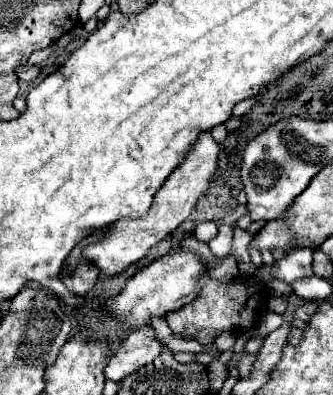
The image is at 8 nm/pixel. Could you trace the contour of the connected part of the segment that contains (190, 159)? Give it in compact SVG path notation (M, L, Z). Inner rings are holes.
M208 131L202 133L200 139L196 139L192 149L184 157L184 161L176 167L176 171L170 173L170 177L164 181L164 185L154 195L150 211L140 219L122 219L122 221L114 223L102 241L96 241L96 243L90 243L84 247L84 251L82 251L84 261L98 267L102 275L110 277L110 275L124 271L128 265L136 263L138 259L142 259L150 247L154 247L158 241L162 241L166 235L170 235L190 215L198 197L208 189L208 181L210 181L212 173L216 171L218 151L220 151L220 147L212 139L212 135Z

